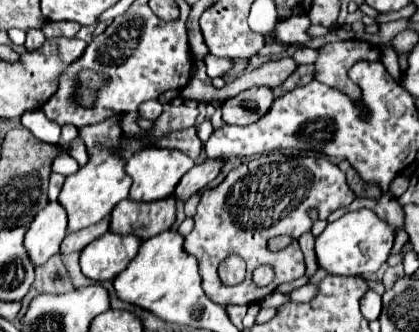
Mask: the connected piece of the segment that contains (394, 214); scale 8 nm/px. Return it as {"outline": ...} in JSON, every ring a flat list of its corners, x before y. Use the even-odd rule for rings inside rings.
{"outline":[[381,193,381,197,379,199,367,199,367,197,355,197,353,199,353,203,351,203,345,209,338,209,333,211,329,217,327,217,327,221,333,222,335,219,339,219,345,213,349,211,357,211,357,209,361,209,361,207,369,207,369,209,373,209,381,219,385,219,387,223,391,223,391,225,395,225,397,229,401,229,403,227,403,211,401,211,401,205,397,203,397,199,393,197,393,193]]}

